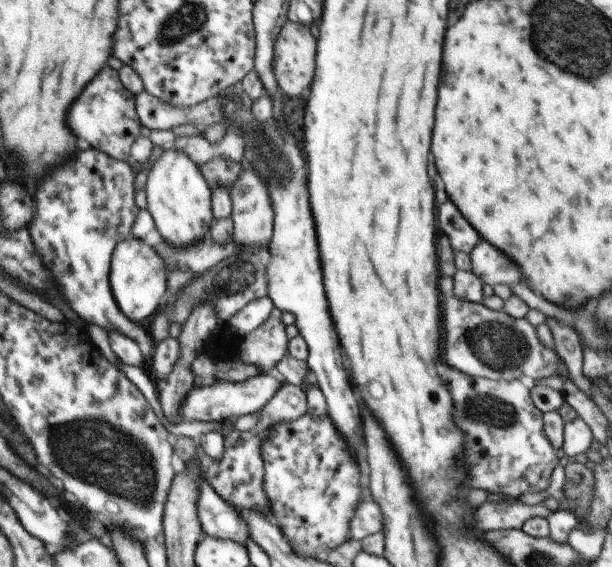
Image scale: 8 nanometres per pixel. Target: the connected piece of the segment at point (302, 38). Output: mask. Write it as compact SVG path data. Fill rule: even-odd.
M287 20L275 40L273 60L273 73L282 94L300 96L310 86L314 76L314 56L316 40L310 33L310 27Z

